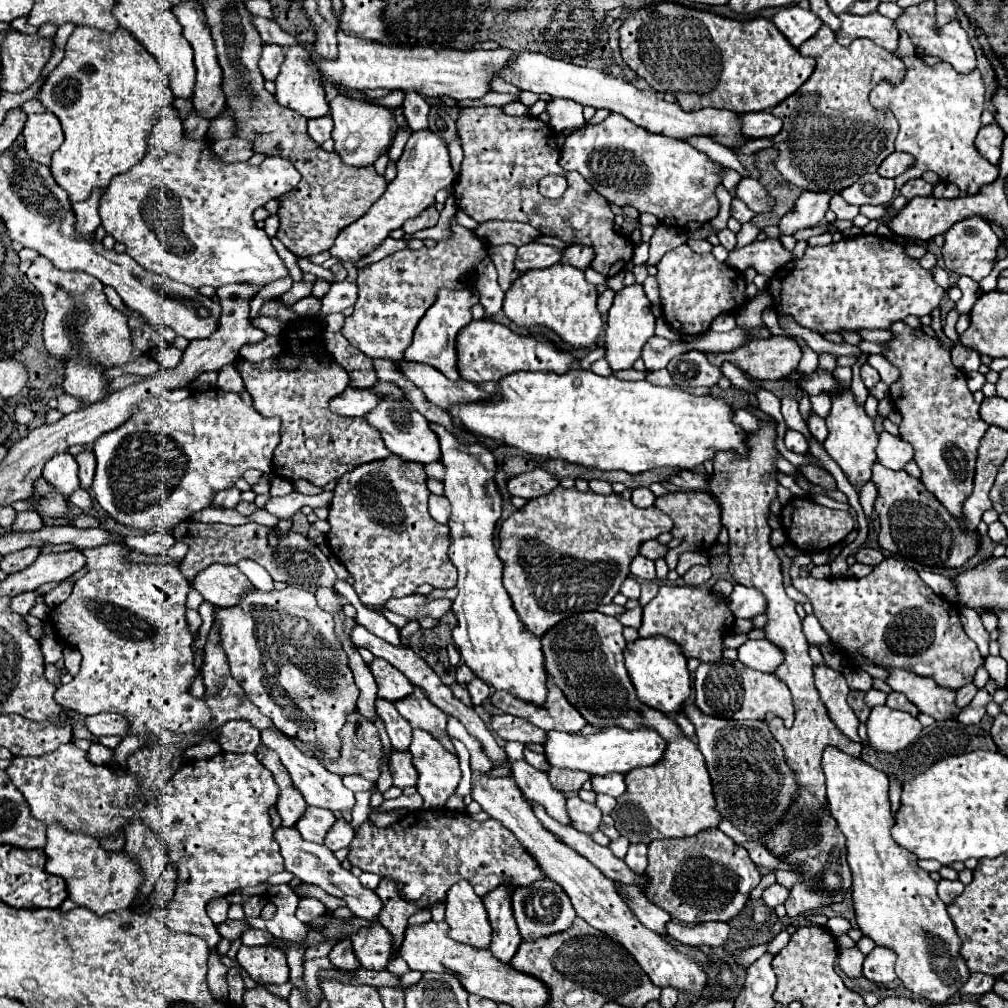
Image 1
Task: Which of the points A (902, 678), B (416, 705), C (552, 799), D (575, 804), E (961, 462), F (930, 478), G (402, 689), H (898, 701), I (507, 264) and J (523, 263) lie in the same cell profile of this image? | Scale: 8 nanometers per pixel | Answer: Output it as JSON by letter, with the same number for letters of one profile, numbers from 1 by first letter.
{"A":1,"B":2,"C":3,"D":4,"E":5,"F":5,"G":6,"H":7,"I":8,"J":9}

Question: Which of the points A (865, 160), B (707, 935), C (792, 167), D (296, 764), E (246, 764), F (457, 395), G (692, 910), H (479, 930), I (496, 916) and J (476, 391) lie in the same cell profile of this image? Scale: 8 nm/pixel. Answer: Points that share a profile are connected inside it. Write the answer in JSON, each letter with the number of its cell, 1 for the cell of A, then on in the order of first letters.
{"A":1,"B":2,"C":1,"D":3,"E":4,"F":5,"G":6,"H":7,"I":8,"J":5}

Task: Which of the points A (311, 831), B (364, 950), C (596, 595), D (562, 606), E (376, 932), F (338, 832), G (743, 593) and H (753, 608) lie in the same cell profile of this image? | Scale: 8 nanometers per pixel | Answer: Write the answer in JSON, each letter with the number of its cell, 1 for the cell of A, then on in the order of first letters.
{"A":1,"B":2,"C":3,"D":3,"E":2,"F":4,"G":5,"H":5}

